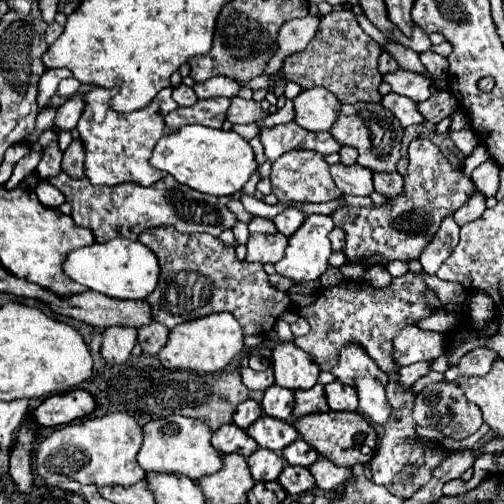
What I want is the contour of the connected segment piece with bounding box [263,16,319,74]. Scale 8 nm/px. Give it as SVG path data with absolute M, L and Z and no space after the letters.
M305 16L301 20L295 18L283 24L283 28L279 28L279 48L275 50L275 56L271 56L271 60L267 62L267 68L263 74L279 72L285 58L289 58L291 54L303 52L311 42L311 38L315 36L317 26L319 26L319 16Z

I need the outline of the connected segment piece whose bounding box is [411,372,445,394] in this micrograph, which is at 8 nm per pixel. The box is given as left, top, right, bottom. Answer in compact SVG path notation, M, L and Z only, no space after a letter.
M427 372L425 376L421 376L421 378L413 384L411 390L413 390L413 394L417 394L423 386L427 386L427 384L431 384L431 382L439 382L439 380L445 380L443 374L439 374L439 372Z

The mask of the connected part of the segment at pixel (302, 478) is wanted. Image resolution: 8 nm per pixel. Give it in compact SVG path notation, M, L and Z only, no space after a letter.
M285 466L277 482L285 488L287 494L303 494L315 488L315 480L311 472L303 466Z

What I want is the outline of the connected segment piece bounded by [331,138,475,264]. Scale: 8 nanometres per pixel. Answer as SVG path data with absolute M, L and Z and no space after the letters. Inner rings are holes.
M421 138L409 144L409 168L403 180L403 196L407 198L395 198L387 200L385 206L367 206L357 210L353 210L353 206L345 206L331 214L335 226L345 230L343 254L351 264L367 264L375 254L381 256L383 262L417 260L439 232L441 220L459 210L475 192L471 178L467 178L463 170L453 168L433 142ZM401 210L405 216L405 232L401 230Z

